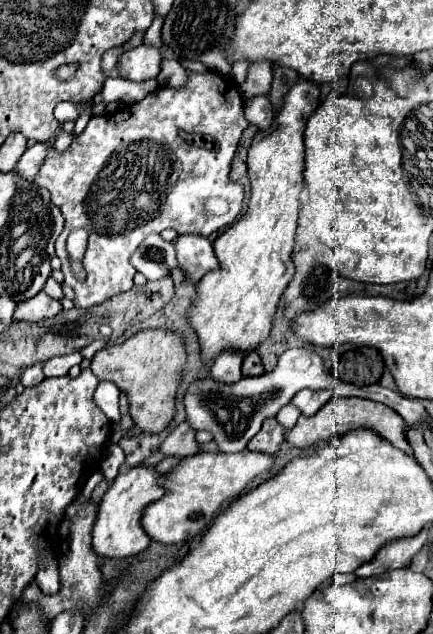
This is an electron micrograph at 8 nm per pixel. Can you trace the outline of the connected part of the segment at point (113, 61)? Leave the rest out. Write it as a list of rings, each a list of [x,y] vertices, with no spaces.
[[[114,46],[110,50],[106,50],[104,58],[102,58],[102,70],[107,77],[118,77],[118,60],[124,52],[124,46]]]

